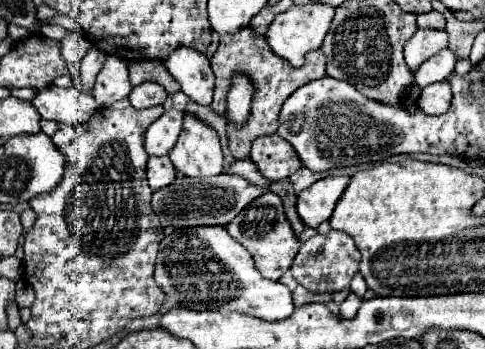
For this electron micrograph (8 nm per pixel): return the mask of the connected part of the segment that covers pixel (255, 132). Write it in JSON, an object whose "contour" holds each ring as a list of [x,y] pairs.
{"contour":[[[242,28],[240,32],[236,32],[232,36],[230,34],[220,36],[220,46],[214,52],[214,56],[210,58],[210,64],[212,64],[212,70],[216,74],[216,92],[214,92],[214,100],[212,100],[210,108],[218,116],[226,118],[226,110],[224,110],[226,108],[226,96],[228,96],[230,80],[232,80],[234,74],[248,76],[252,80],[252,86],[254,86],[252,112],[250,112],[246,124],[244,126],[236,126],[236,124],[226,122],[228,148],[230,148],[234,158],[248,158],[252,140],[256,140],[258,136],[266,136],[266,134],[274,134],[276,132],[280,108],[282,108],[284,100],[294,90],[298,90],[300,86],[304,86],[304,84],[308,84],[312,80],[318,80],[318,78],[326,76],[326,56],[324,56],[324,52],[320,48],[309,52],[306,55],[306,64],[296,70],[296,68],[288,66],[288,62],[284,62],[282,58],[274,56],[274,52],[270,50],[270,46],[266,42],[266,38],[252,34],[250,28]]]}

